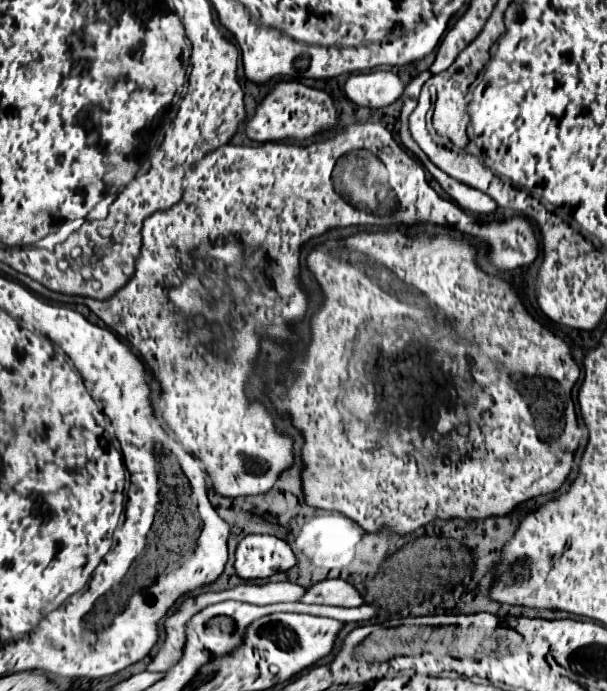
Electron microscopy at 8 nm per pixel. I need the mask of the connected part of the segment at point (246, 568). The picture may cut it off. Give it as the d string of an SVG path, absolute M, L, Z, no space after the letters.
M248 534L238 542L234 568L244 580L268 578L276 572L284 572L296 564L296 556L290 546L270 534Z

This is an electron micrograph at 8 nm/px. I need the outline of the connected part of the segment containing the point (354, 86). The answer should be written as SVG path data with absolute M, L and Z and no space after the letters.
M368 70L350 74L344 82L346 96L358 104L368 108L382 108L400 98L404 84L392 72L384 70Z

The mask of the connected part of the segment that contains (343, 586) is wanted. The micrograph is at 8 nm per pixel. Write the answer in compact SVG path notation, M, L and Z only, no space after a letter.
M322 580L310 588L306 588L300 598L304 604L326 604L326 606L360 606L364 598L358 590L344 580Z

